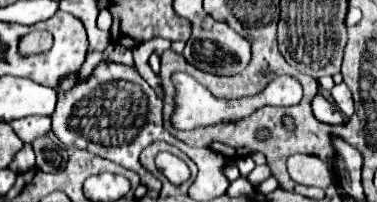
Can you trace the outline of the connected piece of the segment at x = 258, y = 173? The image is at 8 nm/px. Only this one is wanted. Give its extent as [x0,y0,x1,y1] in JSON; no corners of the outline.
[248,164,270,186]

